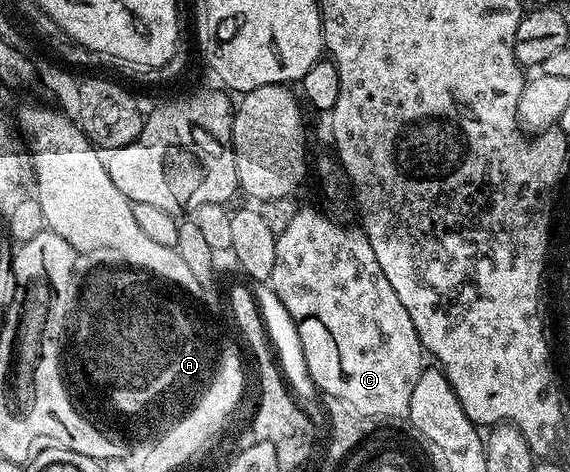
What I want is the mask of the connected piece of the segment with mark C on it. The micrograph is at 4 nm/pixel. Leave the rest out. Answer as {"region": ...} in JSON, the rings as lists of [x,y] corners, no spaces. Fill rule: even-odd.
{"region":[[[304,205],[280,234],[276,234],[277,257],[269,285],[296,322],[305,362],[315,385],[326,397],[351,404],[363,417],[403,418],[409,415],[413,387],[425,369],[425,351],[409,320],[409,312],[397,300],[397,292],[385,280],[367,235],[358,225],[342,226],[327,214]]]}

